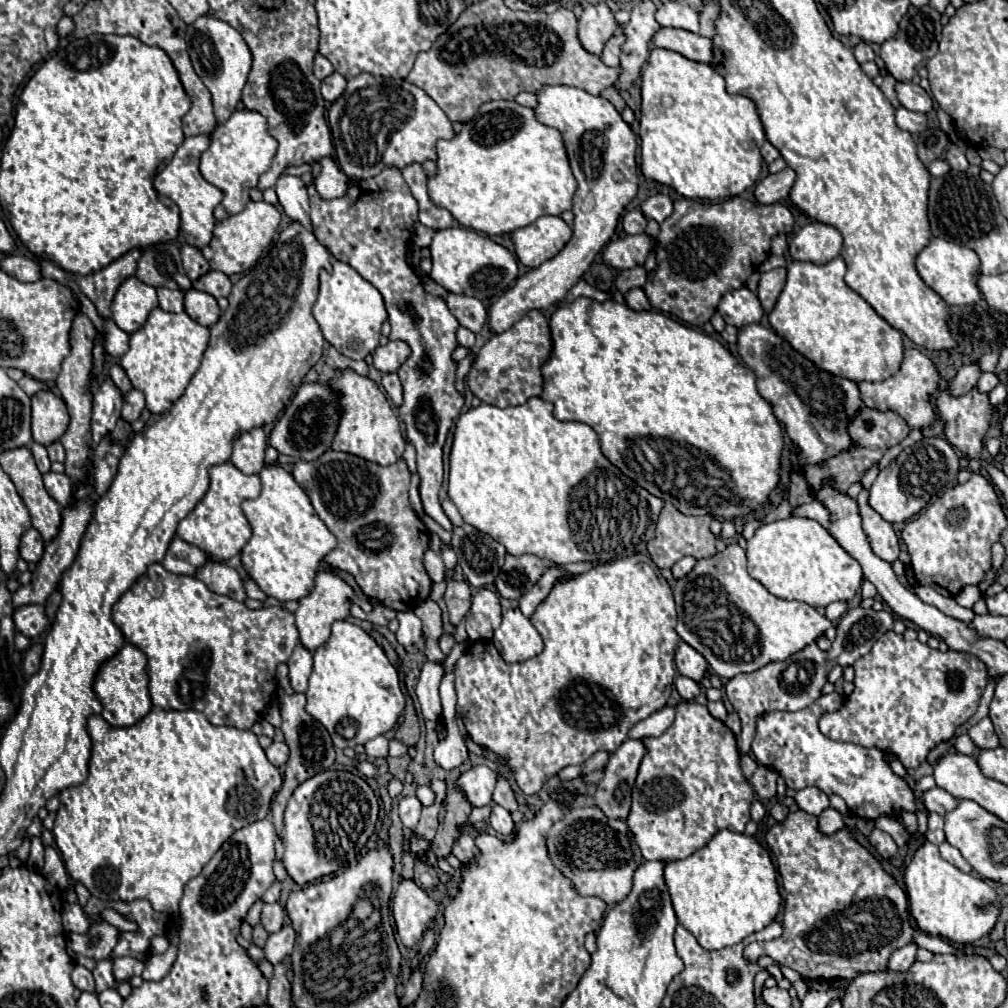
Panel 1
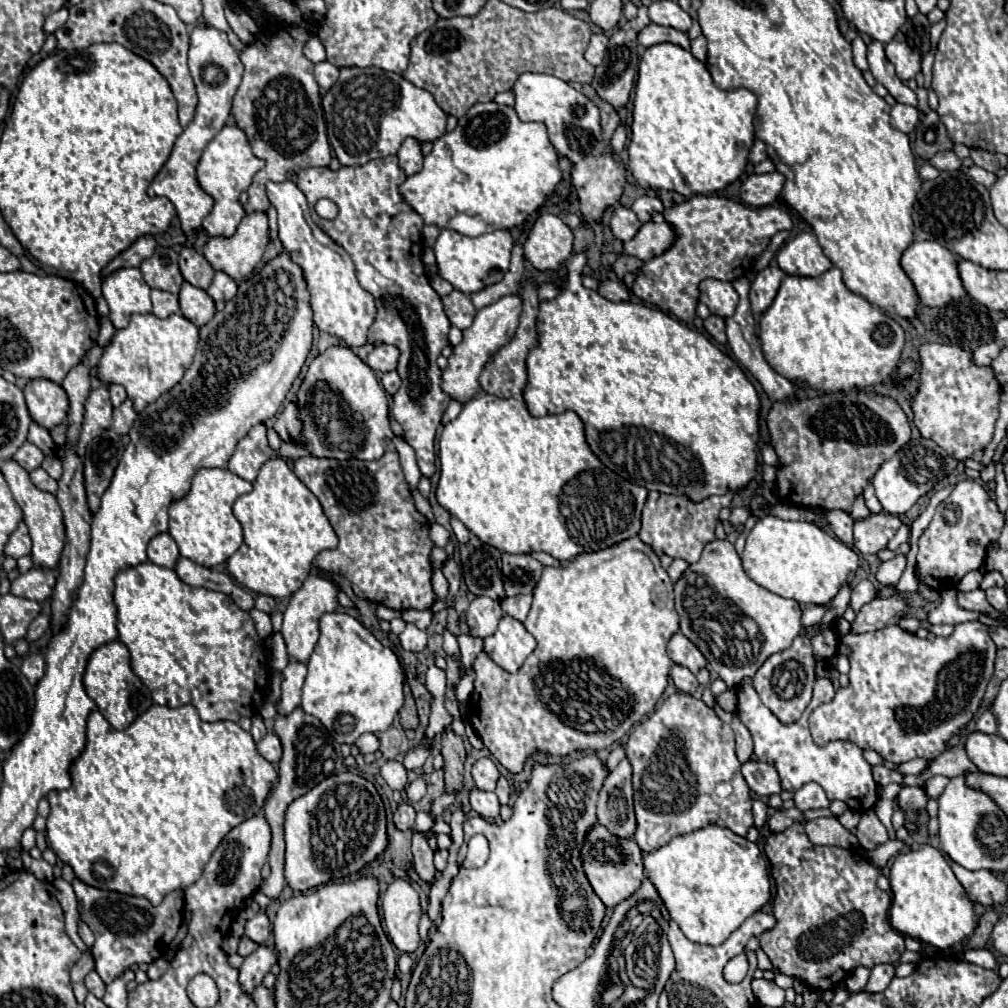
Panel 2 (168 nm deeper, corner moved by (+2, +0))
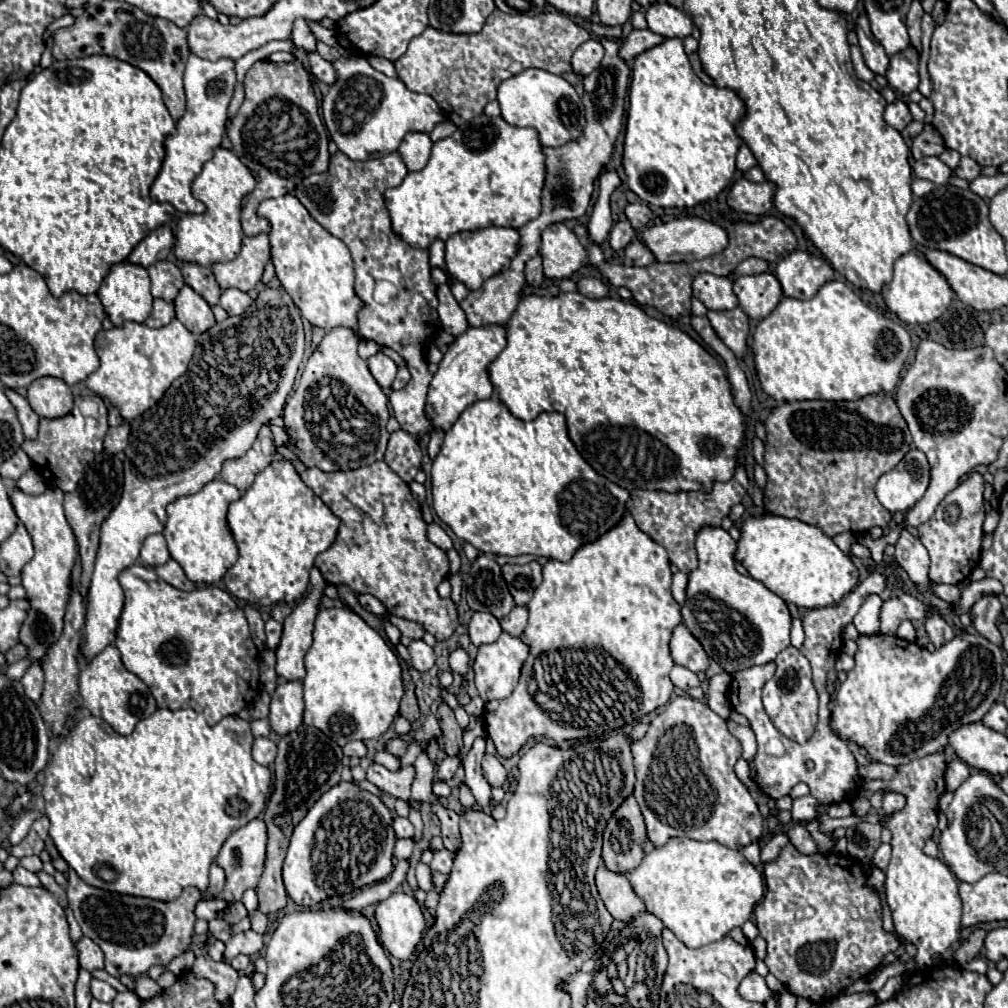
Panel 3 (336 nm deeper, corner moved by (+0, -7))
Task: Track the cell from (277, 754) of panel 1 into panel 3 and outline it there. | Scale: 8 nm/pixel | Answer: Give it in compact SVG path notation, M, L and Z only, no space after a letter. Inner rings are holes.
M257 737L253 743L253 759L261 765L271 765L277 755L277 745L269 737Z

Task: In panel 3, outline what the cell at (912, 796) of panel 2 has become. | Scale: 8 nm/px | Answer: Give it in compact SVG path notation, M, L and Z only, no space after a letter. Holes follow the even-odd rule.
M891 791L883 795L883 811L885 811L887 815L891 815L891 813L903 809L903 805L905 805L905 797L903 797L903 795L891 793Z

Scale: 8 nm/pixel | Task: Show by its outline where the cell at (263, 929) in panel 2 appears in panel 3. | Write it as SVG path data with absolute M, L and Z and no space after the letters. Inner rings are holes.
M243 931L237 935L231 935L229 941L225 941L225 951L223 951L223 961L231 961L235 955L255 955L263 947L263 937L255 931Z

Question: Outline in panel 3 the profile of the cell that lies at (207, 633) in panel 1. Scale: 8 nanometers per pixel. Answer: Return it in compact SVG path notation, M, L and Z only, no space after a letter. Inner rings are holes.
M141 563L123 569L119 583L125 591L125 605L113 645L119 649L123 665L151 689L157 707L171 711L189 707L203 713L209 725L215 725L223 717L237 715L251 705L259 691L259 663L247 649L251 635L245 613L227 591L213 585L181 591L165 583L153 569L147 569Z

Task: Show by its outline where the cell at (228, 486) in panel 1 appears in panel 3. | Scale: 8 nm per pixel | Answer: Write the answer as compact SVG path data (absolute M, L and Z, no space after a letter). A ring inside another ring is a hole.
M213 479L199 493L179 497L167 507L169 519L163 535L171 557L181 565L187 579L193 583L217 583L223 579L227 569L237 561L237 545L227 527L227 507L241 497L241 491L223 479Z

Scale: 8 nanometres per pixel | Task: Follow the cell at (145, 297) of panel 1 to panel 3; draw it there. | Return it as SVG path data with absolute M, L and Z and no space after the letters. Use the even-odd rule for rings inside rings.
M121 261L111 265L109 273L105 275L101 289L97 291L107 317L111 319L111 323L115 327L123 325L123 321L135 321L135 323L143 323L149 313L151 313L151 305L153 305L153 297L149 293L149 277L147 277L147 269L129 261Z

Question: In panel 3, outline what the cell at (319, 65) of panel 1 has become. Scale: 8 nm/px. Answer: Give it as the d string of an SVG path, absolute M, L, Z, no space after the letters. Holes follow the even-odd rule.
M299 17L299 21L295 21L295 25L293 25L293 37L291 39L293 39L293 43L297 47L305 49L307 53L315 51L315 35L313 35L307 19Z

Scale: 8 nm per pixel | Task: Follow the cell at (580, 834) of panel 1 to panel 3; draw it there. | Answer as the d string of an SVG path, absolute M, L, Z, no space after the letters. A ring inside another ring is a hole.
M601 865L595 881L597 881L599 895L601 895L607 911L613 915L613 919L629 923L633 917L637 917L645 911L645 905L635 895L627 875L613 873L605 865Z

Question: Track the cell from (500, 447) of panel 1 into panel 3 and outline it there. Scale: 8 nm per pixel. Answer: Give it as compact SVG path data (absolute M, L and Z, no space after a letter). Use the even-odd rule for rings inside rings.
M497 399L469 405L445 433L439 457L431 471L433 509L451 531L485 555L537 555L569 561L573 553L617 525L625 513L629 491L601 477L575 449L567 435L565 417L549 411L533 421L513 417Z

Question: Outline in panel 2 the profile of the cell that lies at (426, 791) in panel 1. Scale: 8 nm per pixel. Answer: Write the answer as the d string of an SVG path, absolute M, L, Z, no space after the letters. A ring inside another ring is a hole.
M420 811L416 815L415 824L412 830L424 832L429 830L432 827L432 825L433 820L431 819L431 817L427 813Z

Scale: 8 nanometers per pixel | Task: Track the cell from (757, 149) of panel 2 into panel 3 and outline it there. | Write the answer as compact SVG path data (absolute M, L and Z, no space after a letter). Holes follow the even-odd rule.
M743 143L743 145L739 147L739 153L737 153L737 169L739 169L739 171L747 171L747 169L751 169L751 167L755 167L755 165L757 165L757 161L755 161L751 149Z

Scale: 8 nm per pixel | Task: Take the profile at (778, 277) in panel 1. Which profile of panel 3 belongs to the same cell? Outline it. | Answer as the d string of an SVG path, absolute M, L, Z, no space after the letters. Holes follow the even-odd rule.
M745 275L733 283L733 291L739 299L739 307L755 321L765 319L781 301L783 291L775 275Z

